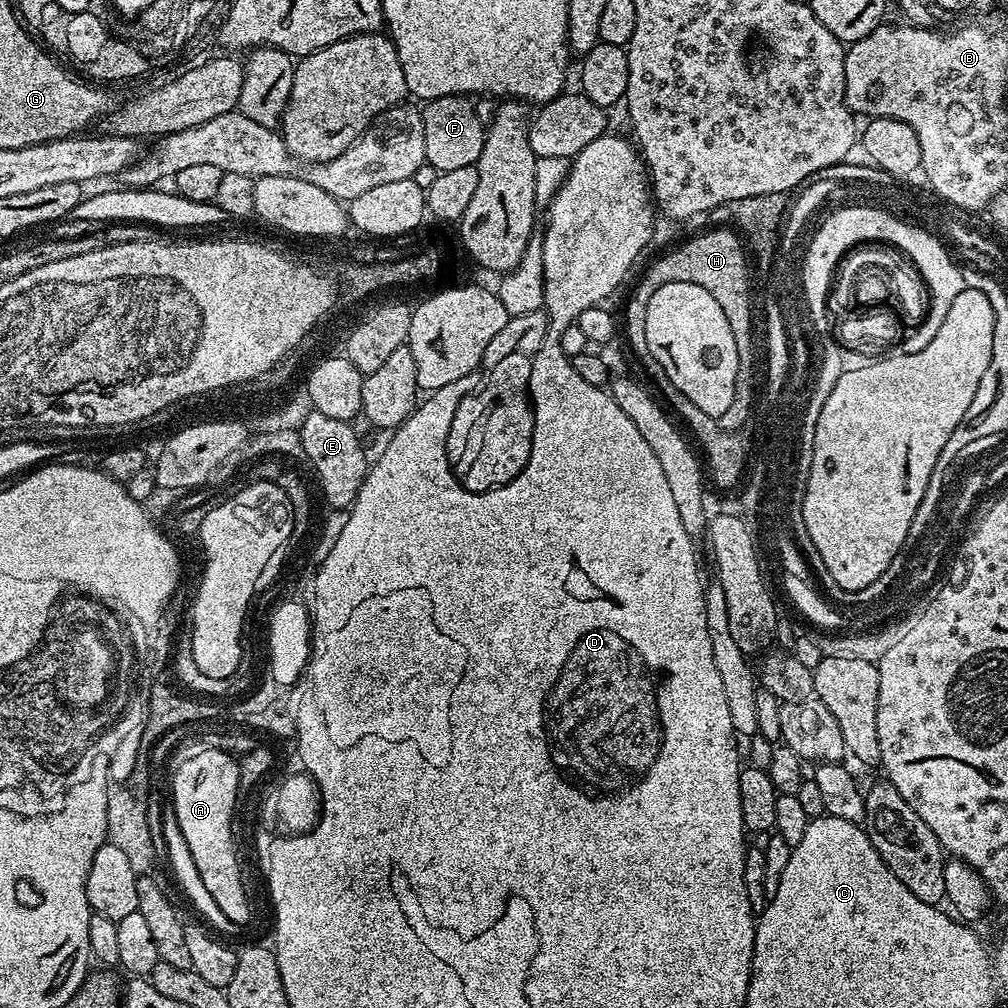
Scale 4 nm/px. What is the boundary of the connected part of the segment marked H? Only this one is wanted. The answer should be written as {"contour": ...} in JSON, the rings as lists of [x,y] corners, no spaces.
{"contour":[[[716,226],[709,232],[700,232],[697,236],[689,238],[685,244],[669,250],[665,256],[660,256],[644,272],[644,277],[636,284],[628,305],[624,308],[622,316],[622,332],[628,335],[628,344],[632,352],[642,358],[648,356],[646,346],[646,306],[650,306],[650,298],[654,298],[654,290],[658,286],[666,286],[666,282],[694,282],[694,286],[702,286],[714,297],[714,302],[723,305],[731,321],[736,341],[739,341],[740,359],[742,363],[742,376],[739,379],[739,395],[733,404],[732,411],[725,417],[729,426],[740,423],[744,418],[743,412],[747,407],[749,393],[749,341],[748,341],[748,304],[747,288],[745,288],[744,259],[741,259],[741,250],[737,247],[736,240],[728,235],[722,226]]]}

